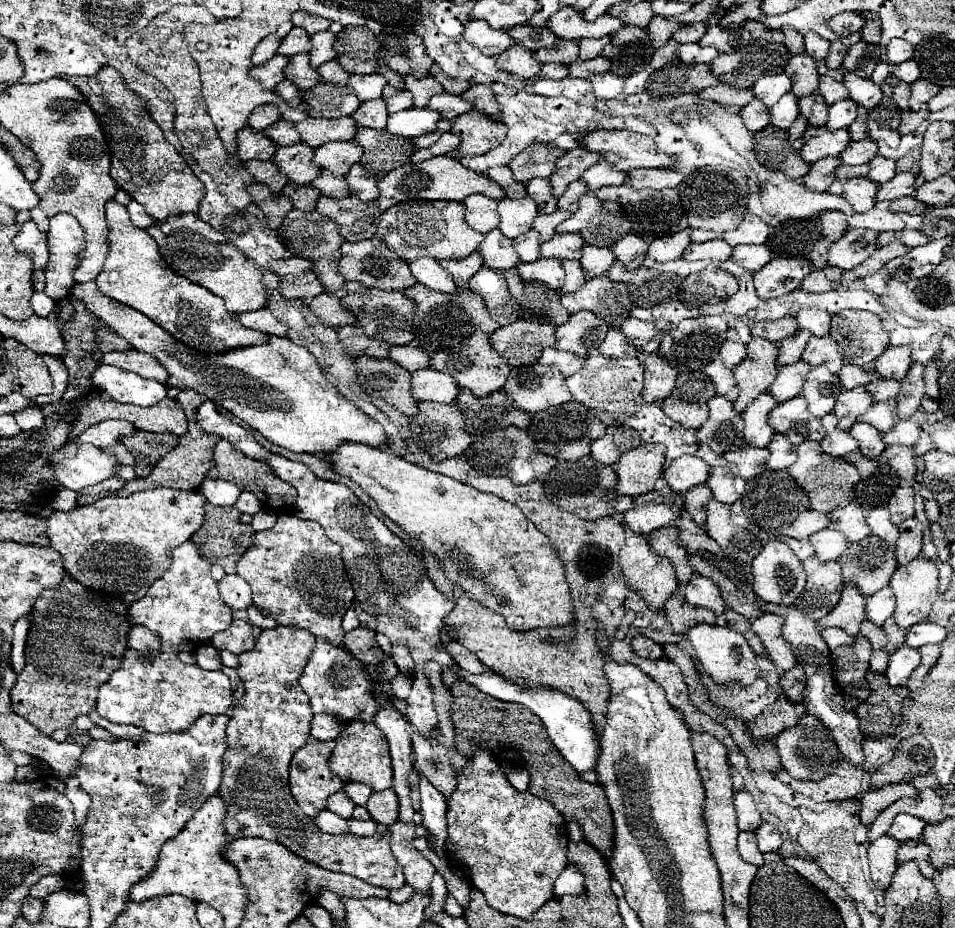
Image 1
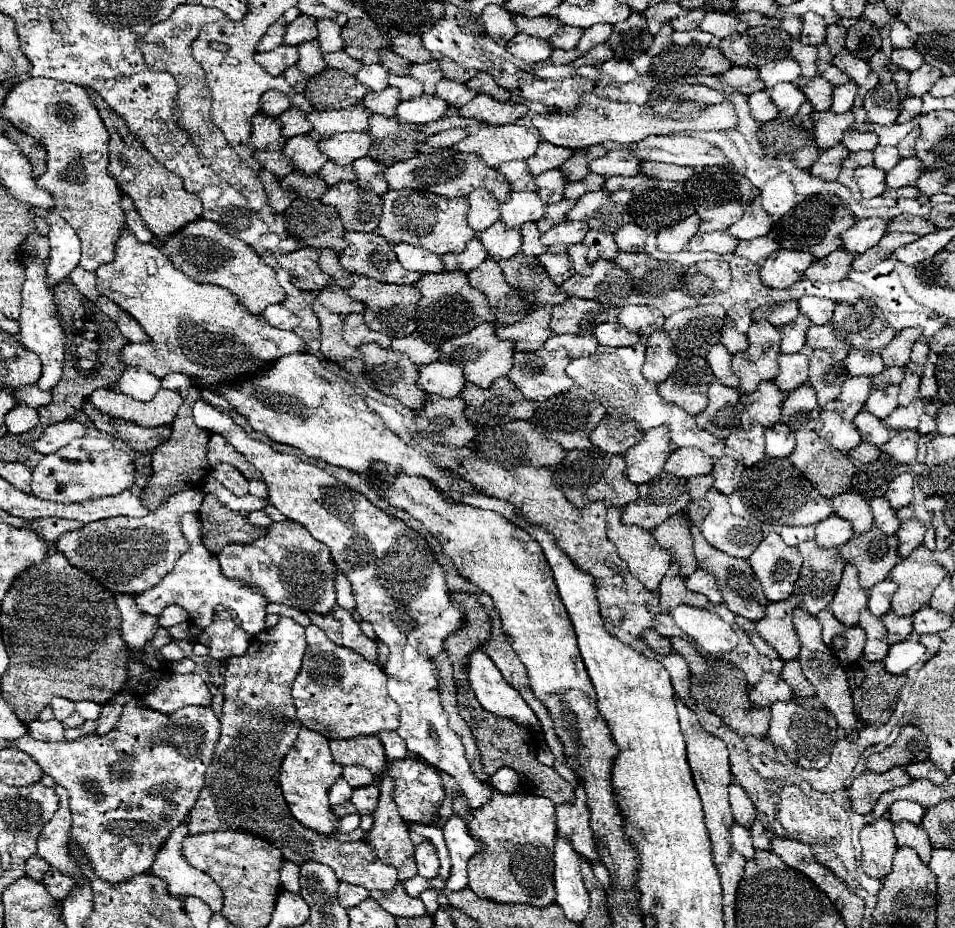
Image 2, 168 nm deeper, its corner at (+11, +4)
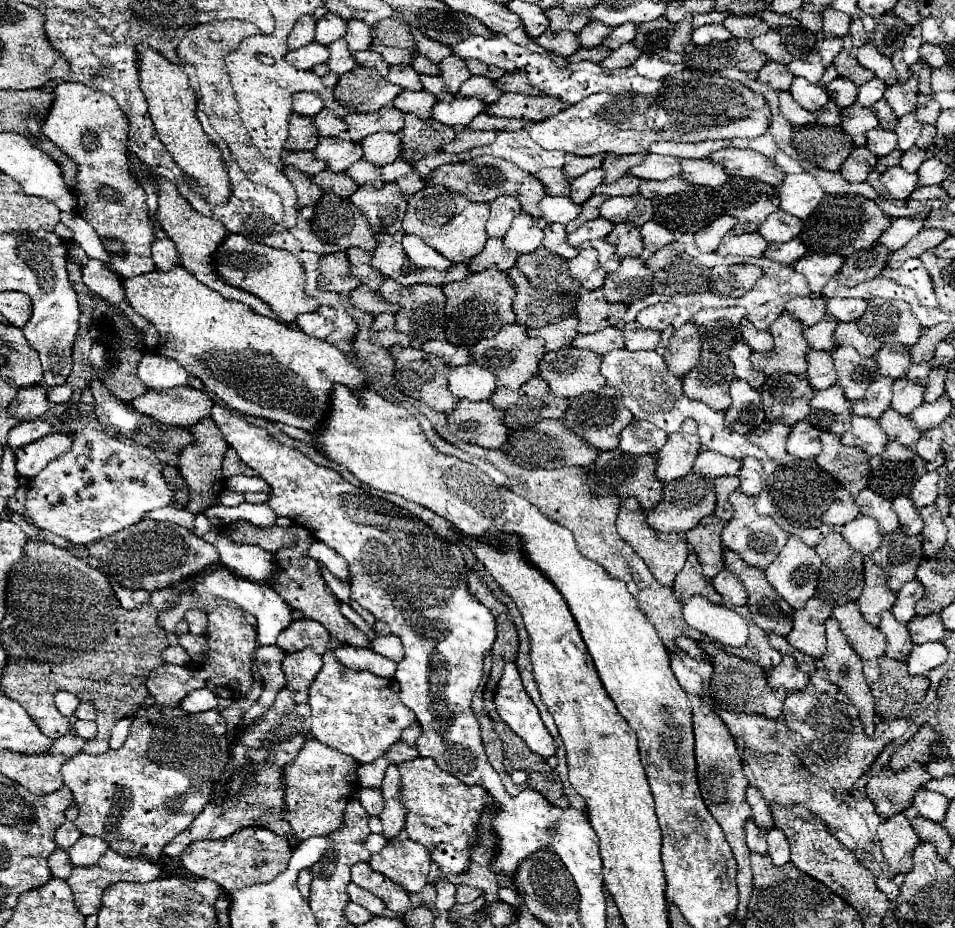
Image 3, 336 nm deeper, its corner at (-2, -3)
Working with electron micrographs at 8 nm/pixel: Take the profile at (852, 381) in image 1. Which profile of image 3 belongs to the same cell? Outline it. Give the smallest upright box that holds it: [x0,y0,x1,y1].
[874,344,910,378]

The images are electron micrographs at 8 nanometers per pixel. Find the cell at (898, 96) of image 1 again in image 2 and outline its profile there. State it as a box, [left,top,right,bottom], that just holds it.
[893,69,909,99]

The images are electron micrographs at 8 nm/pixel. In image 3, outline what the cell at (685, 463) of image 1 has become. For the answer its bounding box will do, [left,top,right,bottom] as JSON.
[694,450,742,478]

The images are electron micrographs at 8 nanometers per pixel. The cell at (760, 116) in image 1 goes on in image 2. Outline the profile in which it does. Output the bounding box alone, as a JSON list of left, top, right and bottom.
[747,91,777,123]

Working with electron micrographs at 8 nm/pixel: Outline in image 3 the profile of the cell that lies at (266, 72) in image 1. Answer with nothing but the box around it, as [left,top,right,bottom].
[288,44,328,70]

